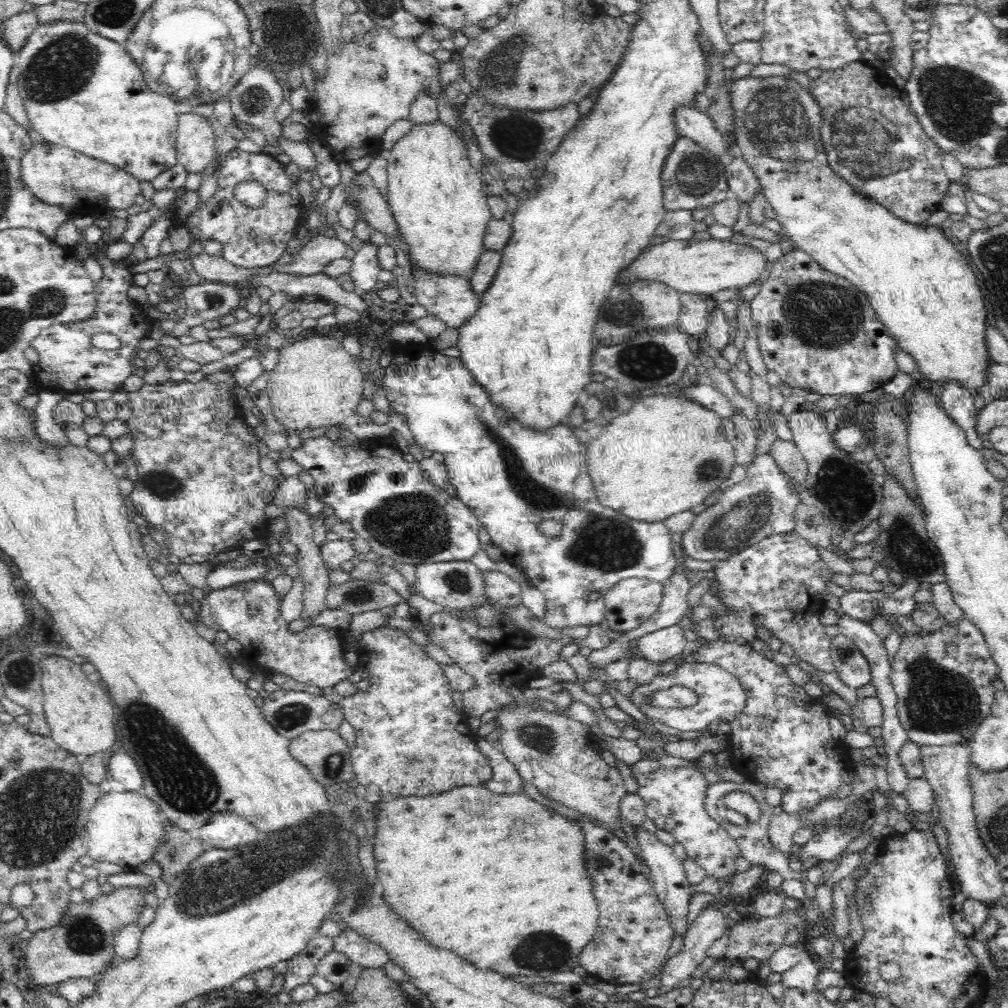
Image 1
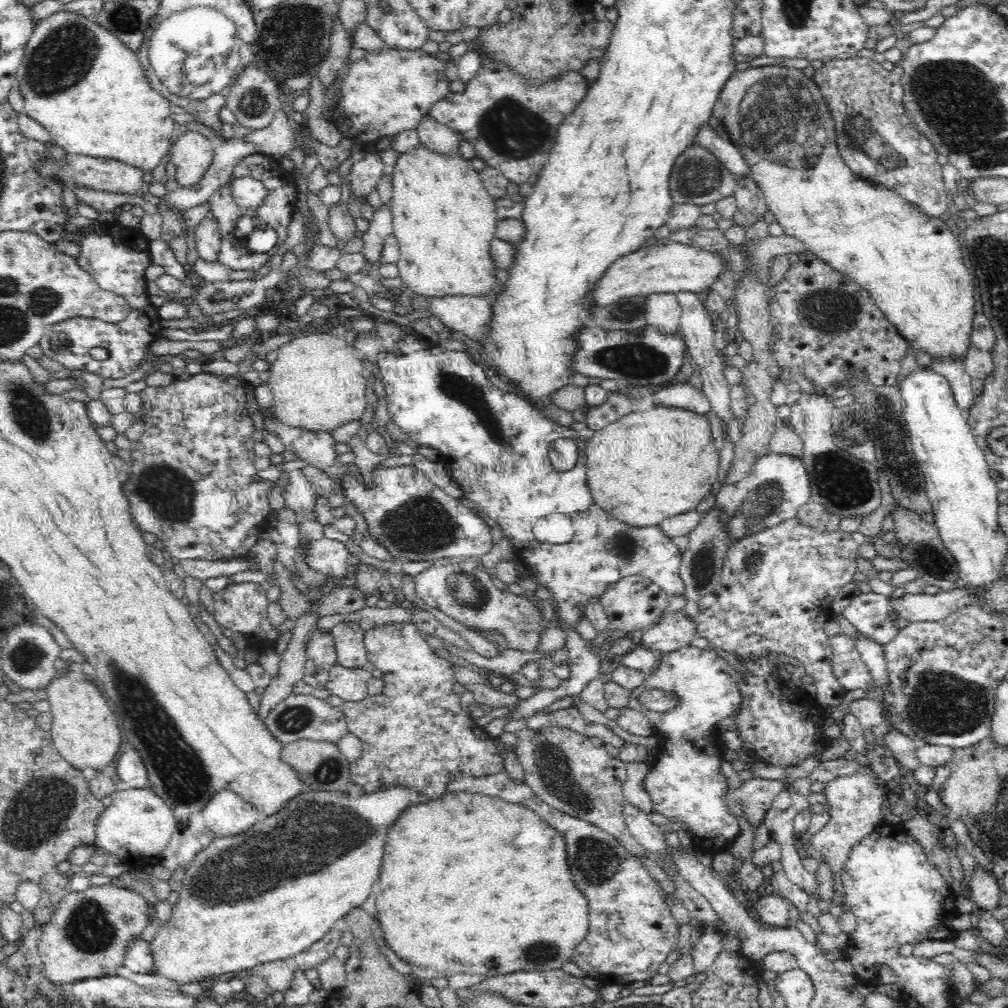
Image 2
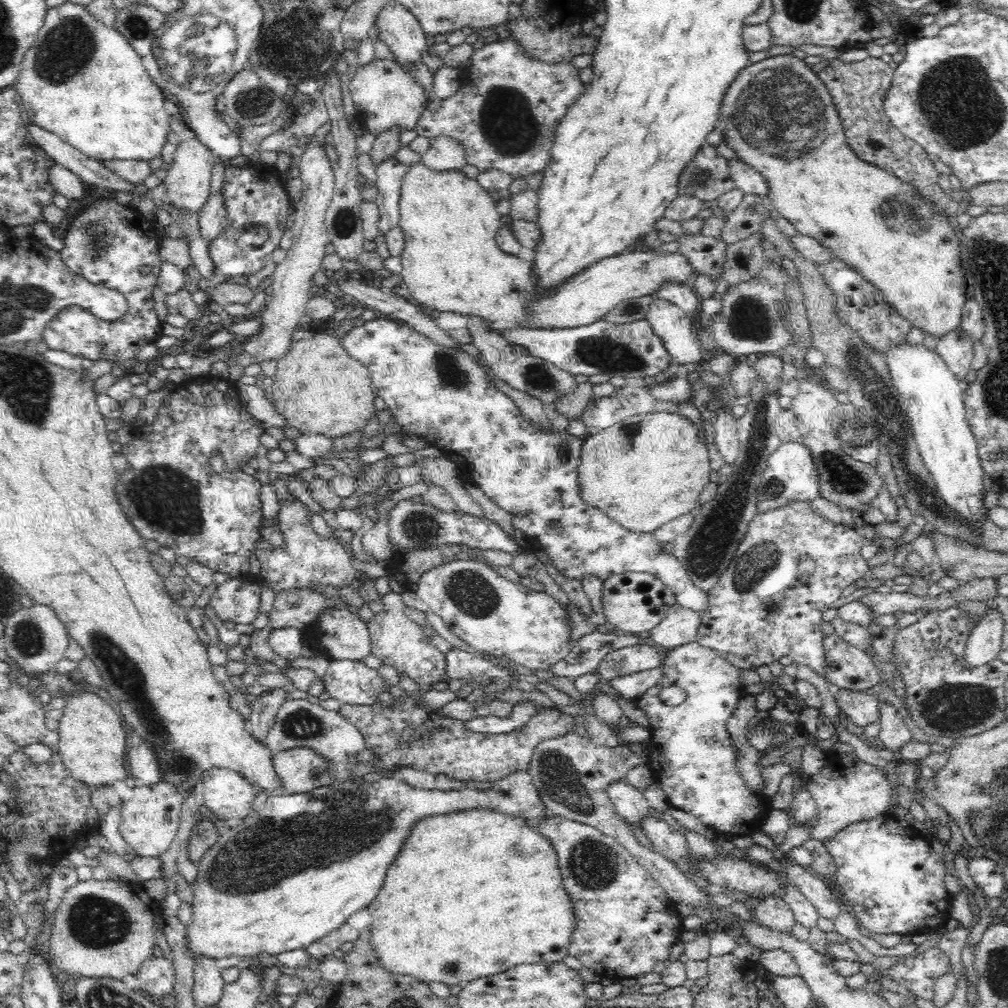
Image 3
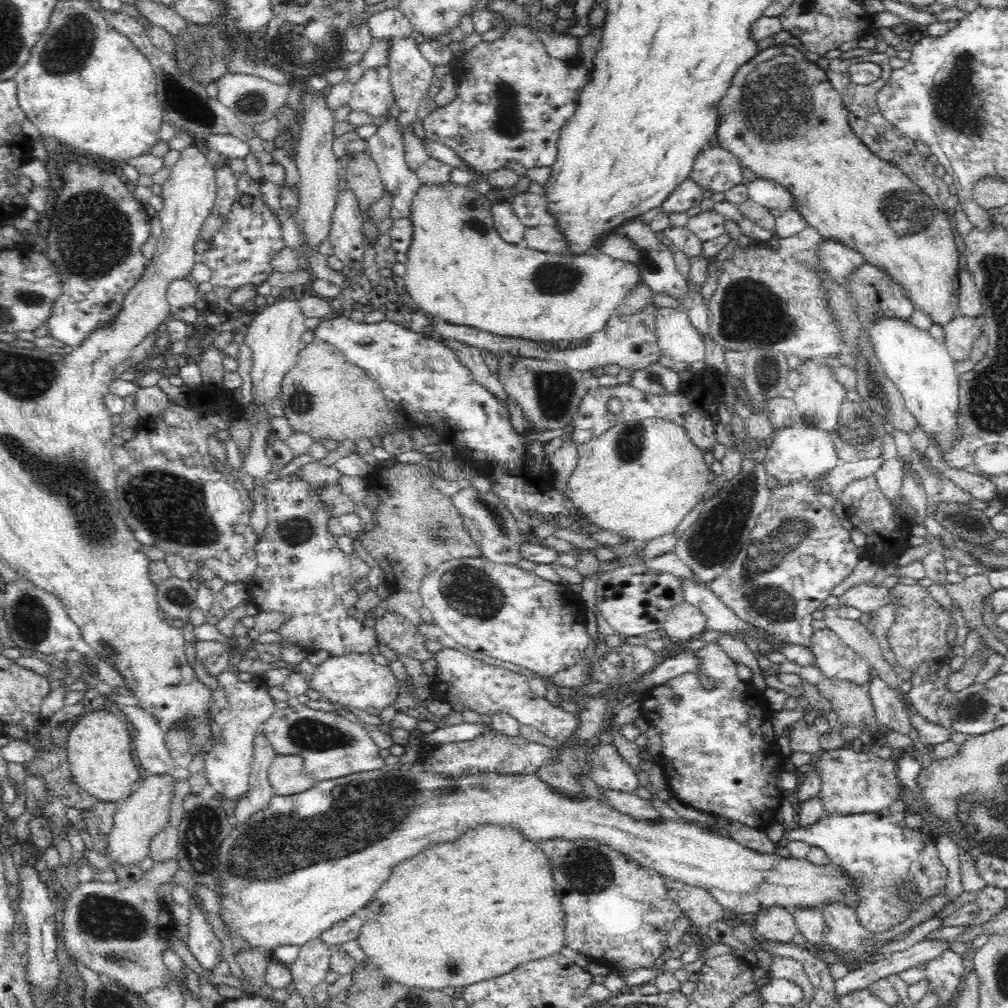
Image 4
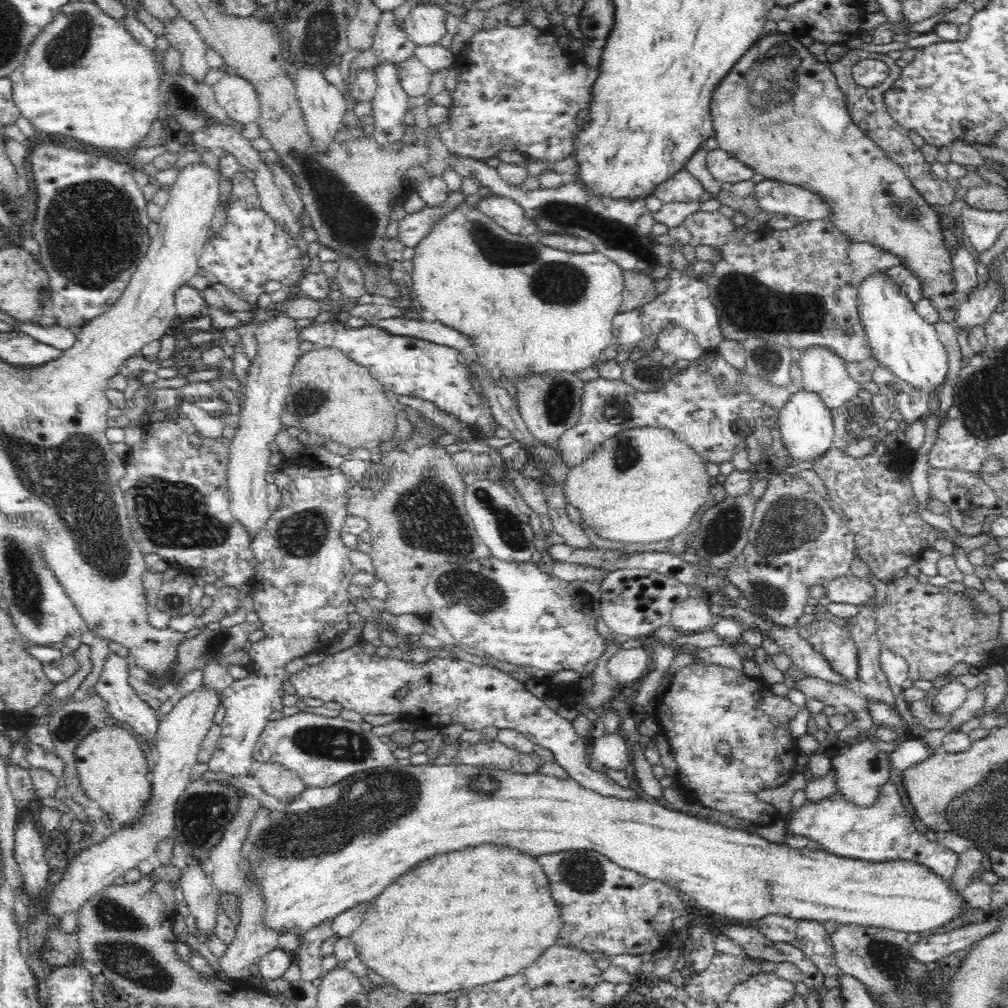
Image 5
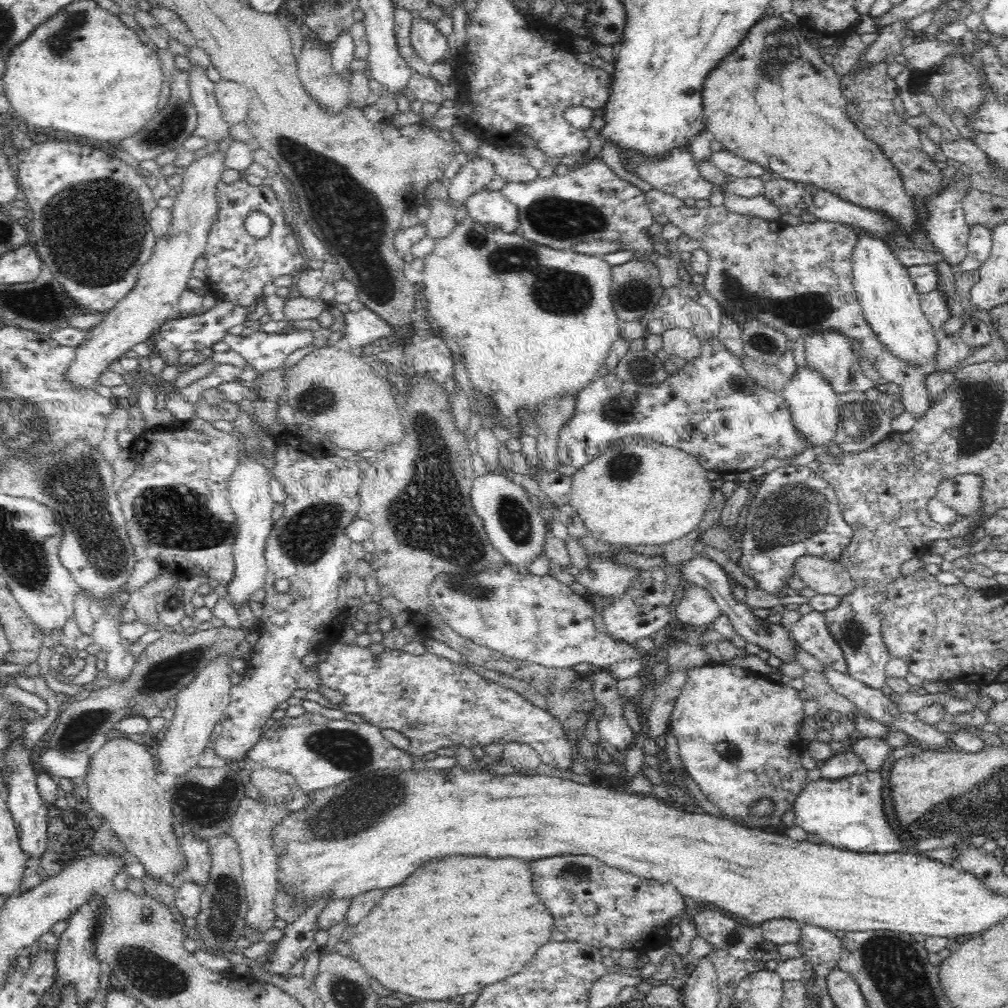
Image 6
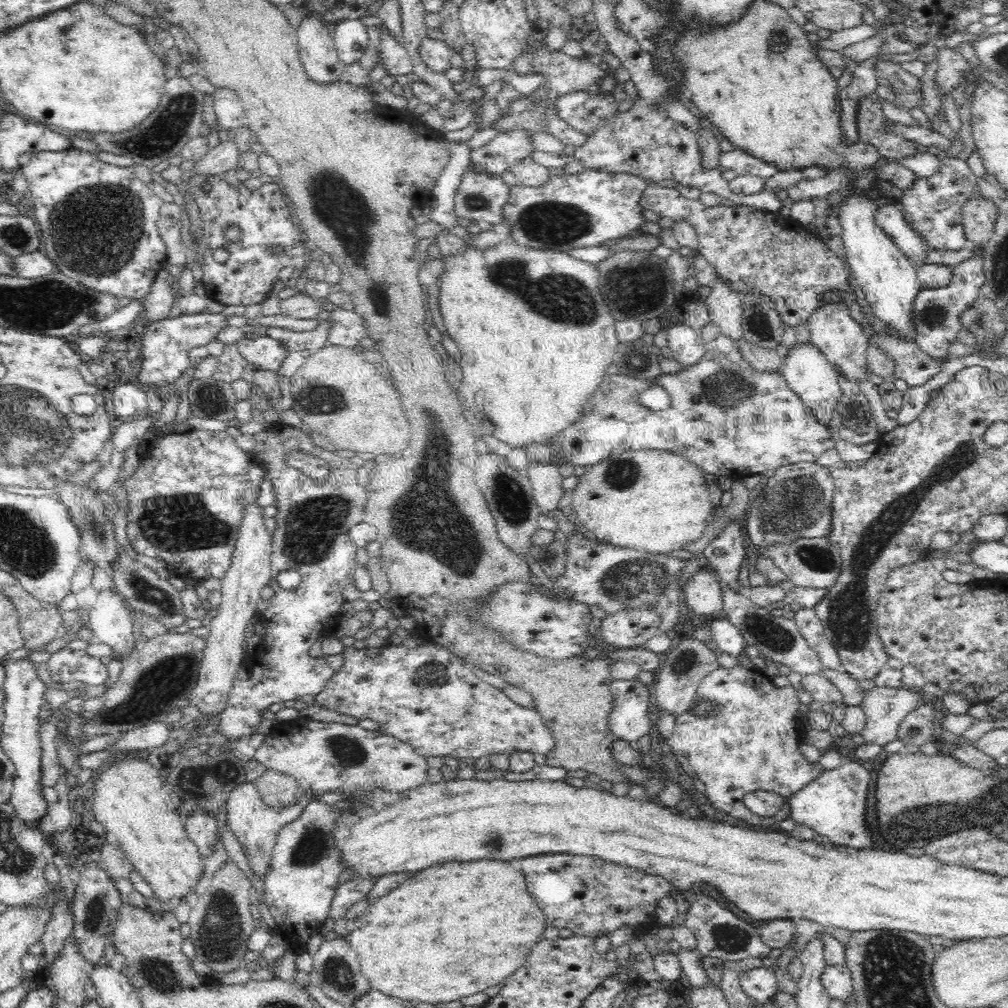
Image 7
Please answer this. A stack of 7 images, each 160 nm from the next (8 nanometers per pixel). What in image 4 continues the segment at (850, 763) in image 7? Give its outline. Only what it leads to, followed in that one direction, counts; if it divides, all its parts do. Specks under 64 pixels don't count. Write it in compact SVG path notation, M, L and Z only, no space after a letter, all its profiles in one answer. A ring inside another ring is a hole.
M901 798L878 813L854 813L854 814L824 814L814 824L808 826L796 825L791 829L786 838L790 841L802 841L810 846L819 846L826 853L833 865L846 872L848 879L852 879L852 885L860 897L860 904L855 909L858 921L868 930L886 932L906 922L910 912L917 909L924 901L945 892L948 871L938 854L935 838L923 834L918 828L908 827L905 823L906 804ZM906 881L910 885L910 893L914 893L914 900L903 900L899 897L899 886Z

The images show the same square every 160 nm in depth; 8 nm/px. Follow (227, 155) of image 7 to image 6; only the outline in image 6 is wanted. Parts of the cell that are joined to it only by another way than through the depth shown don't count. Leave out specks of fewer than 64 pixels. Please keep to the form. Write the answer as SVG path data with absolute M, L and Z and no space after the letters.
M222 147L214 154L203 153L186 167L181 175L183 183L177 189L177 198L169 204L172 217L169 234L157 238L150 260L140 268L136 287L110 309L102 322L90 329L86 338L76 346L76 360L72 360L66 370L66 379L68 383L72 383L72 387L94 389L99 374L108 370L108 364L119 360L135 344L150 343L151 336L159 326L182 316L179 308L180 296L190 288L187 285L191 277L190 271L194 262L202 259L208 234L216 222L219 207L215 191L225 170L225 159L225 147Z

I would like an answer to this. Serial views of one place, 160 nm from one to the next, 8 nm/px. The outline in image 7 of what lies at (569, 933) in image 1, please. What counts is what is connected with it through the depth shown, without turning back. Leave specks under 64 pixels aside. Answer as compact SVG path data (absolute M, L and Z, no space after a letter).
M452 860L434 864L411 878L399 884L398 888L394 887L386 896L374 900L358 920L364 920L364 924L360 926L357 923L346 938L358 953L361 971L372 989L414 1004L426 1002L435 1005L438 1002L460 1000L503 983L507 976L524 966L534 946L543 938L547 927L544 912L526 892L522 872L510 866L506 868L506 861Z

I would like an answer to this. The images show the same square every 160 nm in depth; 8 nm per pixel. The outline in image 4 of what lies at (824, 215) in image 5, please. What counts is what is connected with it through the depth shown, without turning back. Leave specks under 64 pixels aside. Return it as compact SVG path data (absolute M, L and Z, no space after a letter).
M757 178L746 184L746 186L750 200L761 204L768 211L778 209L785 212L795 208L795 197L774 180Z

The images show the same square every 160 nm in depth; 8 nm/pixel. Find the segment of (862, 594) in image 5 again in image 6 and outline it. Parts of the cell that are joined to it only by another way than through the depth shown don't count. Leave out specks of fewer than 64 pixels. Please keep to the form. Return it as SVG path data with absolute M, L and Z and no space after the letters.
M802 555L793 562L797 577L818 594L839 596L855 589L849 570L840 561L828 561L824 557Z

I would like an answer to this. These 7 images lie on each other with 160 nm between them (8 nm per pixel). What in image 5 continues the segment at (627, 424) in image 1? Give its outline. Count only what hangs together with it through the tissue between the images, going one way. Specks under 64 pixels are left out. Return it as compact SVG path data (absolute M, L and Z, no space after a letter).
M651 426L625 427L602 443L592 457L569 467L564 483L567 501L580 510L584 524L606 540L628 544L671 540L695 525L708 500L711 482L705 462L694 449L681 442L671 430Z

